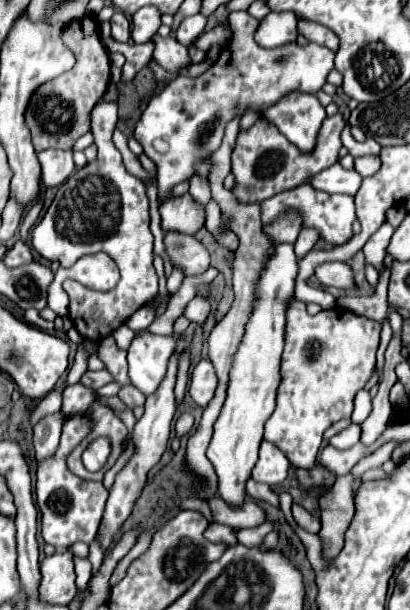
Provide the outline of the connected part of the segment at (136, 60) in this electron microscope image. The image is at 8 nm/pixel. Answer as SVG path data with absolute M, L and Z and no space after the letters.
M101 39L102 44L109 50L109 53L120 52L126 58L126 63L122 67L122 83L128 83L136 77L136 73L140 69L144 69L148 65L148 61L152 59L152 43L144 43L144 45L130 45L128 43L120 43L114 39Z

